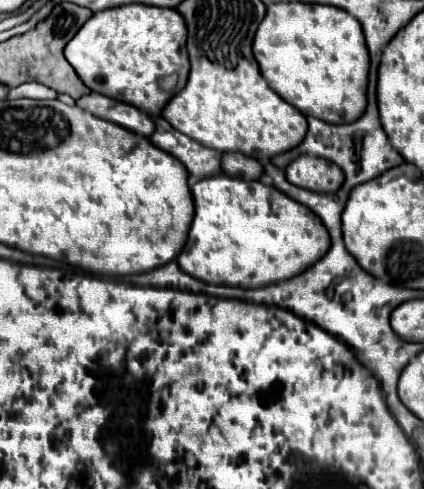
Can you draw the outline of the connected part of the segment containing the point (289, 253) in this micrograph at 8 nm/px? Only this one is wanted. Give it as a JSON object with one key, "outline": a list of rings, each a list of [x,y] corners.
{"outline":[[[218,174],[194,184],[192,196],[196,214],[178,264],[202,282],[260,288],[294,278],[328,252],[328,230],[320,218],[274,186]]]}

